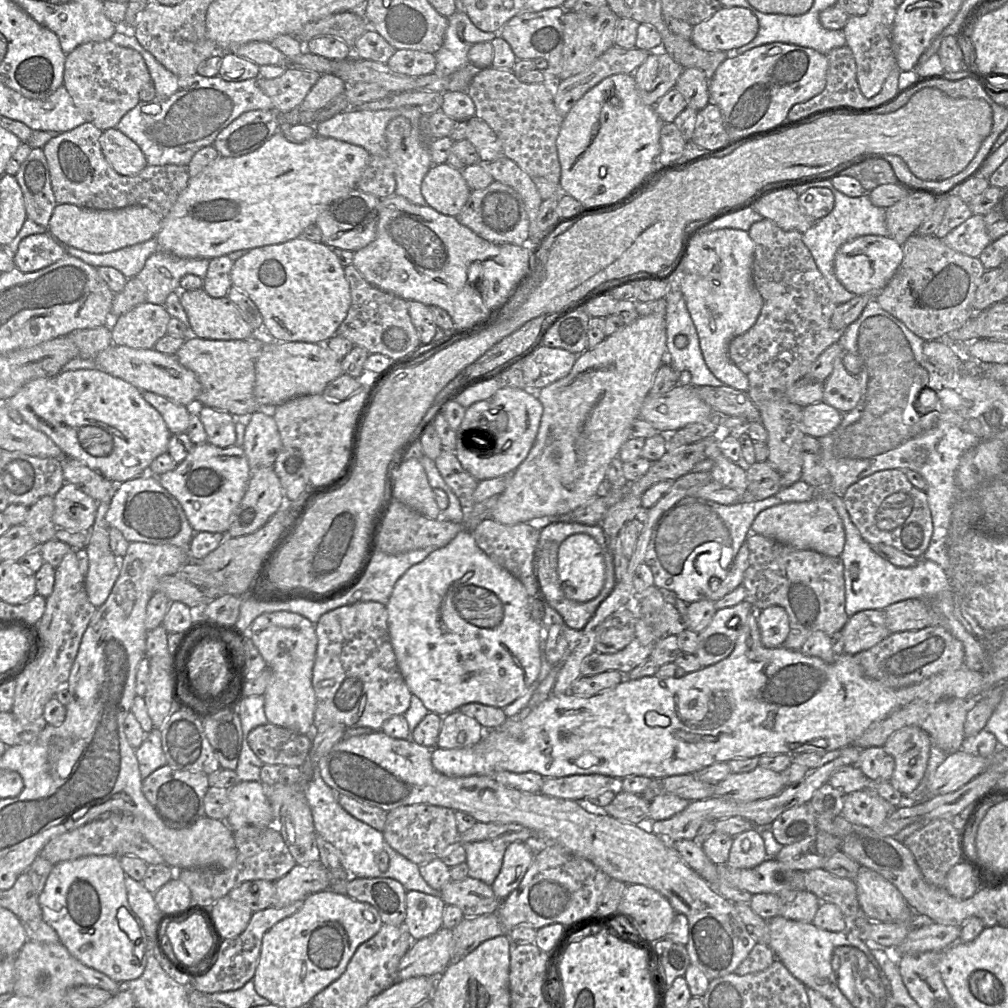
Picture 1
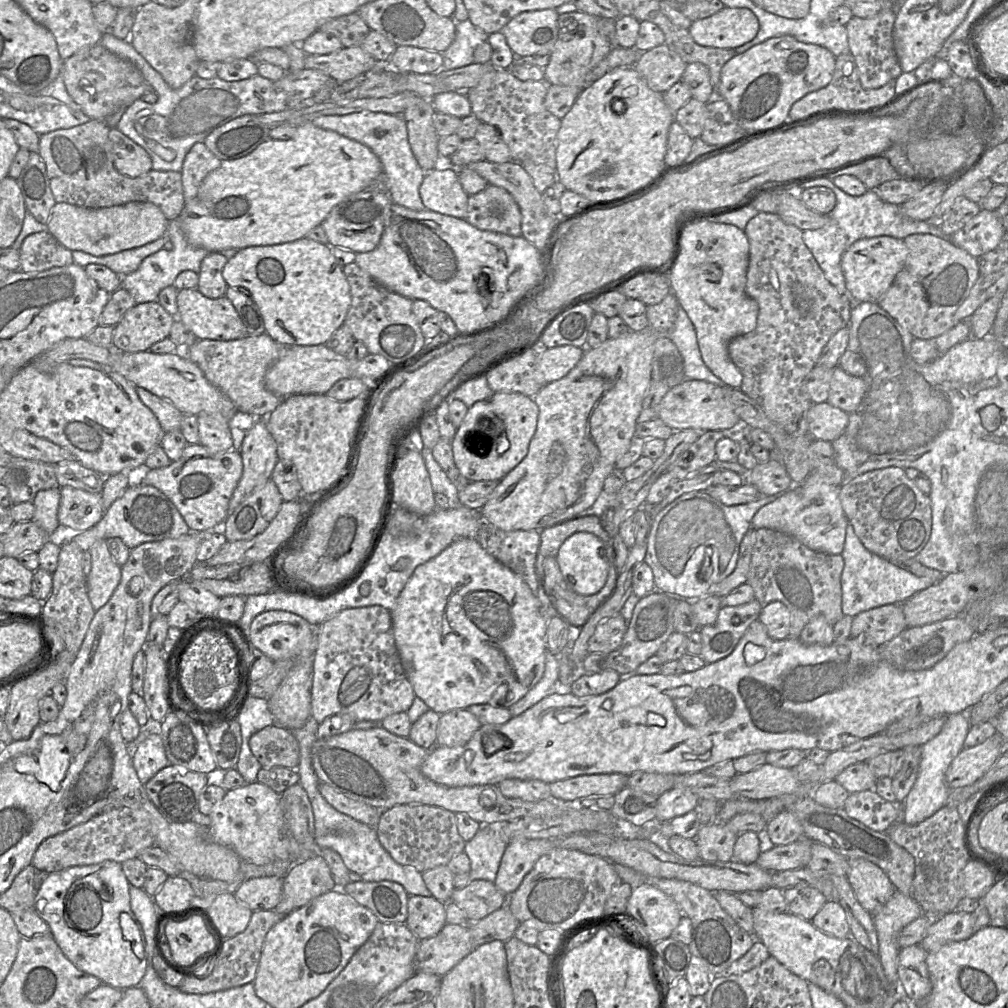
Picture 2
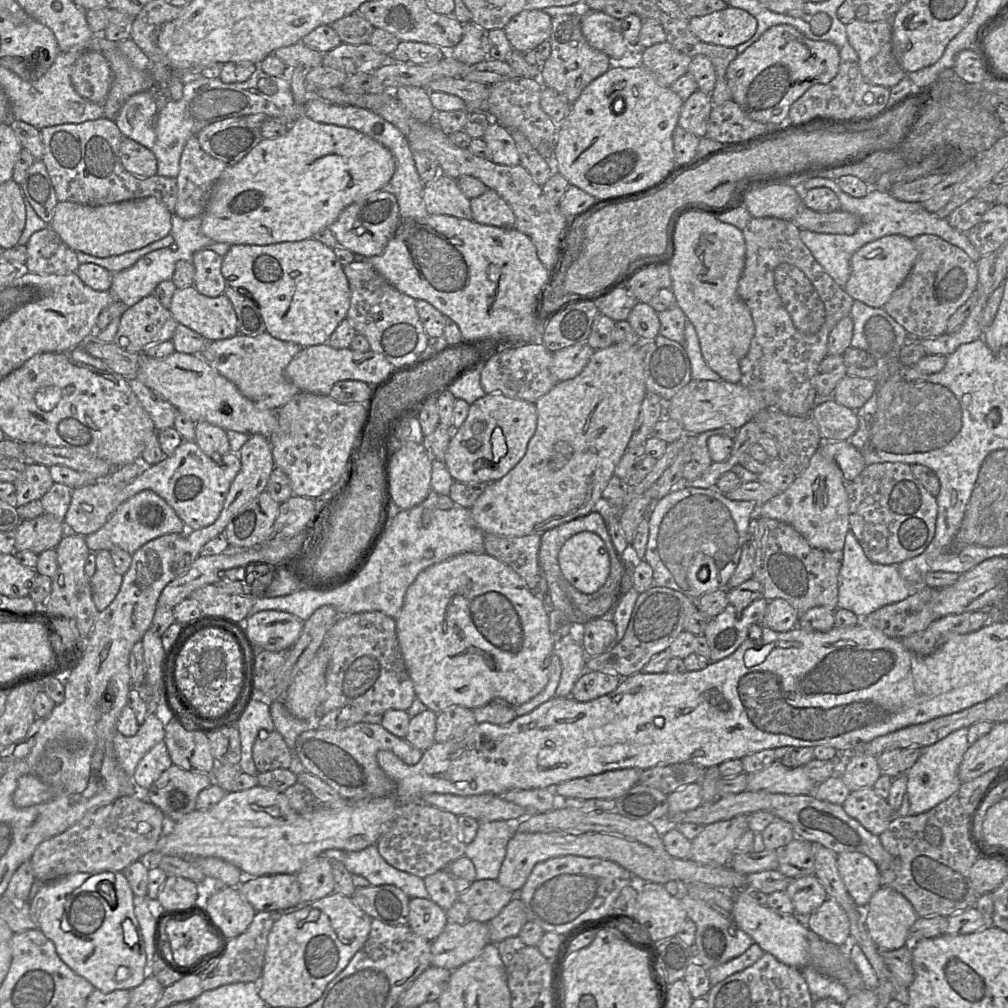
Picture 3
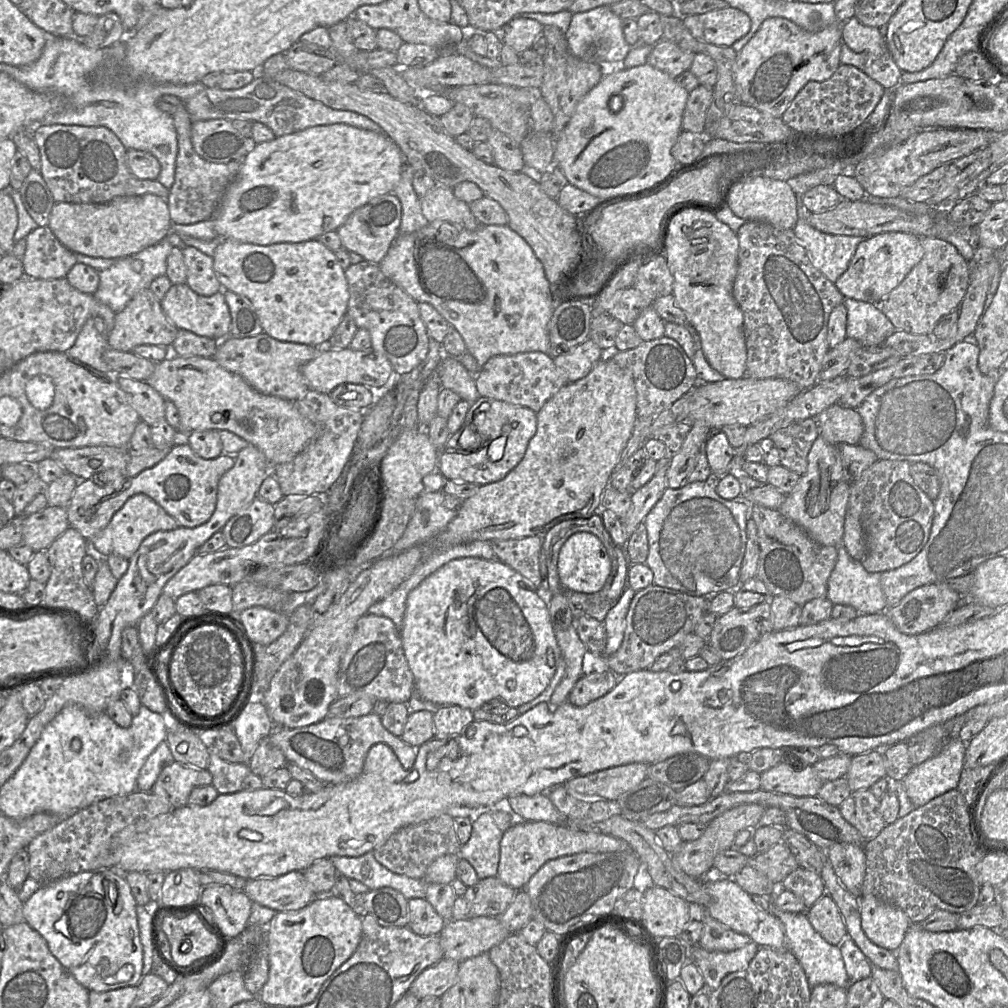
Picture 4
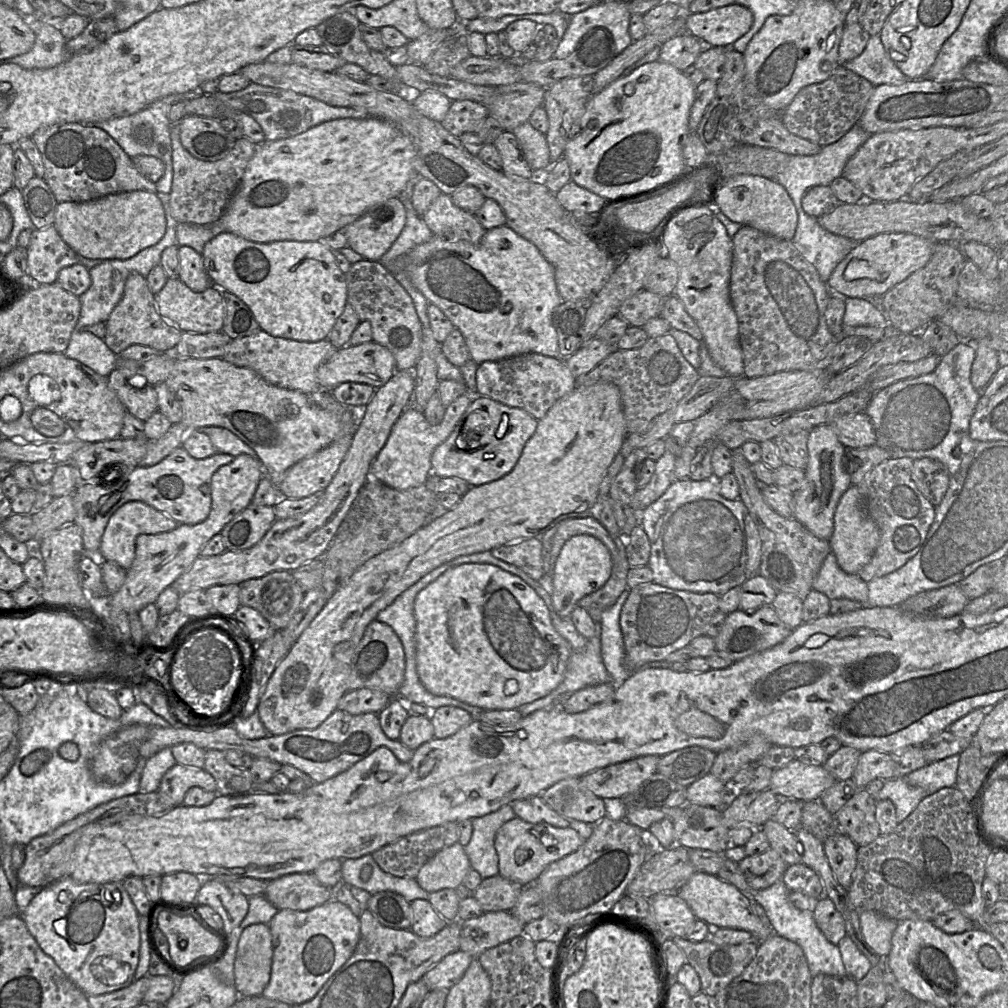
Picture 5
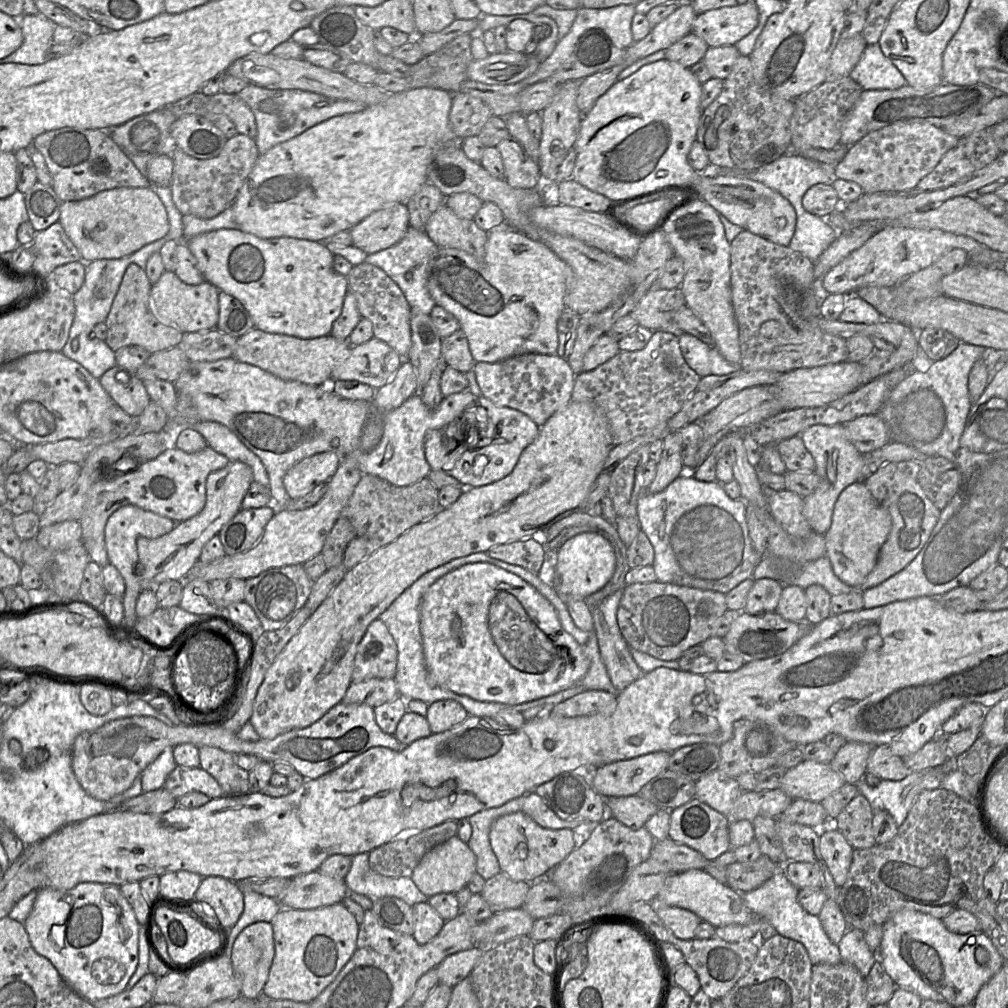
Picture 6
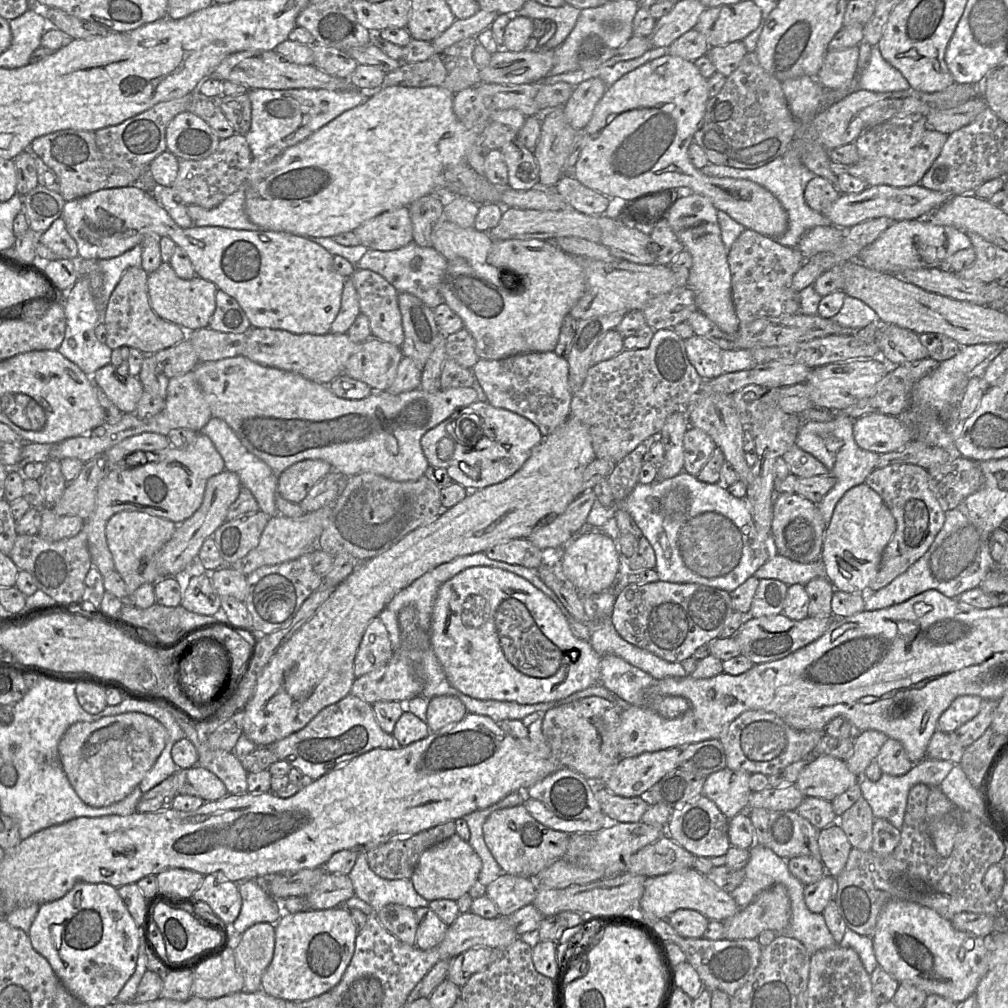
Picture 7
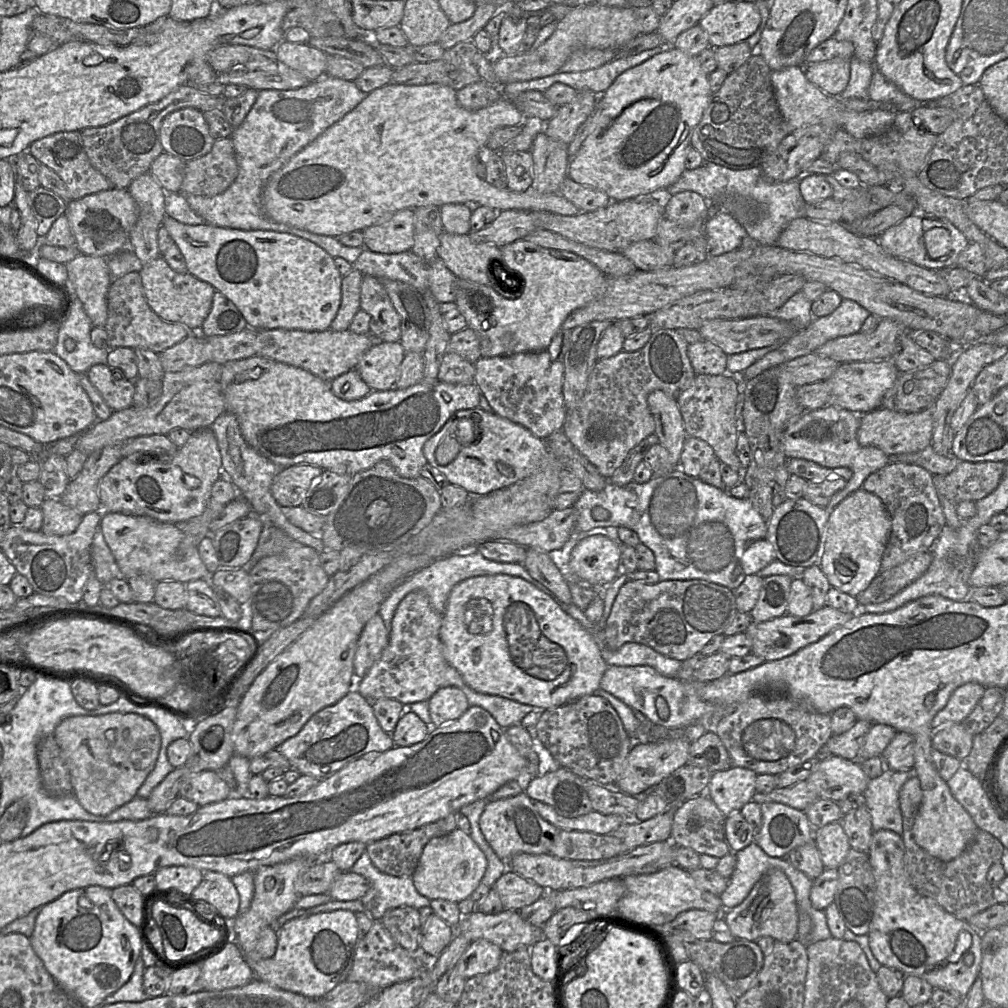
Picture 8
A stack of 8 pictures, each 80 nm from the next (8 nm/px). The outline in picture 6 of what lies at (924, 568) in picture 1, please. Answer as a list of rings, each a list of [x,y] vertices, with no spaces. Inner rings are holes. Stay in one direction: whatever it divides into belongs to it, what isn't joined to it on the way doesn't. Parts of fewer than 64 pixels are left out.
[[[826,555],[805,564],[798,571],[795,578],[788,584],[797,585],[803,590],[813,584],[818,584],[824,587],[831,596],[846,594],[857,590],[847,585],[836,576],[831,562]]]

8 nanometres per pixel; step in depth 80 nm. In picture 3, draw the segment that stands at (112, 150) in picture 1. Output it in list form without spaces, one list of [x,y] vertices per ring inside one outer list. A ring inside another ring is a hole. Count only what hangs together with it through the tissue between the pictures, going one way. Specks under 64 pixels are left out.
[[[123,137],[120,144],[120,159],[124,169],[140,178],[156,175],[158,162],[155,155],[138,142]]]

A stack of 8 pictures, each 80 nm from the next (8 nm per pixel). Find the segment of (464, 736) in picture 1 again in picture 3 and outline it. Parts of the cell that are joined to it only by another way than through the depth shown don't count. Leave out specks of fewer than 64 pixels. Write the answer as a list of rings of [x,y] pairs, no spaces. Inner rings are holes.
[[[452,706],[437,714],[436,742],[448,742],[464,735],[476,724],[473,710],[463,706]]]

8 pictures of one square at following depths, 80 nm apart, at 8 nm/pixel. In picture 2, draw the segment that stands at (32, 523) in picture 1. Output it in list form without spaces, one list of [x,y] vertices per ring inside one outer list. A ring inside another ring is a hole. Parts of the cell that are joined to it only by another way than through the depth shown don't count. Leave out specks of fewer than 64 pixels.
[[[60,488],[41,490],[33,500],[35,512],[31,521],[43,529],[49,537],[55,534],[59,526]]]

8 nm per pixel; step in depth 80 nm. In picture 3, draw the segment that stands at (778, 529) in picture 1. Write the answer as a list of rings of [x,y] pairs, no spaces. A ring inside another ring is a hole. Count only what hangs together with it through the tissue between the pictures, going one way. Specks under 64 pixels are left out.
[[[817,450],[808,467],[795,478],[786,491],[777,493],[769,501],[758,506],[755,518],[758,517],[776,519],[791,525],[816,549],[842,550],[850,526],[846,482],[841,470]]]

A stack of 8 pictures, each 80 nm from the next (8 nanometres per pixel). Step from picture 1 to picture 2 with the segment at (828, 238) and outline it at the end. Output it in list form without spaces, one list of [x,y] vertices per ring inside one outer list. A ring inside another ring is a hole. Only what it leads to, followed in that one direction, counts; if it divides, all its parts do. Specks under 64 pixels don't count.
[[[836,186],[832,191],[836,196],[836,205],[829,214],[829,222],[819,229],[804,230],[802,240],[813,254],[826,279],[841,294],[848,295],[845,277],[841,269],[841,258],[843,253],[857,240],[877,236],[891,236],[903,240],[916,233],[933,234],[950,240],[951,235],[943,233],[940,227],[933,226],[927,221],[912,220],[904,216],[899,205],[883,201],[875,190],[869,189],[861,196],[849,195]]]

